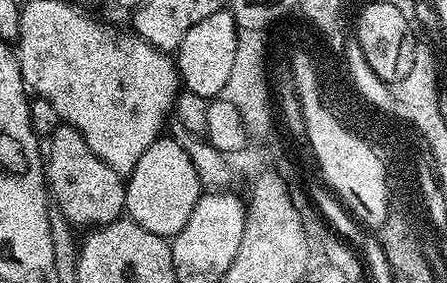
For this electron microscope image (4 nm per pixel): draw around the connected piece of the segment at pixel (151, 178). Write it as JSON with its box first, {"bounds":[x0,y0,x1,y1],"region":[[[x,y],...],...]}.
{"bounds":[126,135,201,237],"region":[[[170,135],[160,136],[137,159],[137,167],[126,178],[127,208],[126,216],[135,221],[145,231],[153,231],[158,237],[176,237],[189,223],[189,215],[193,215],[193,207],[201,196],[199,176],[193,167],[193,159],[185,153],[185,147],[177,143]]]}

